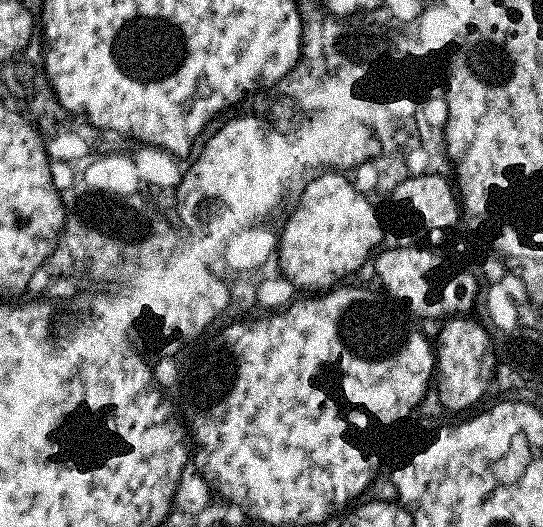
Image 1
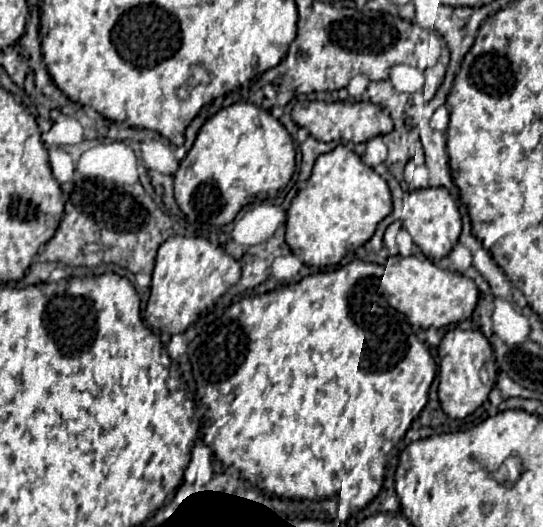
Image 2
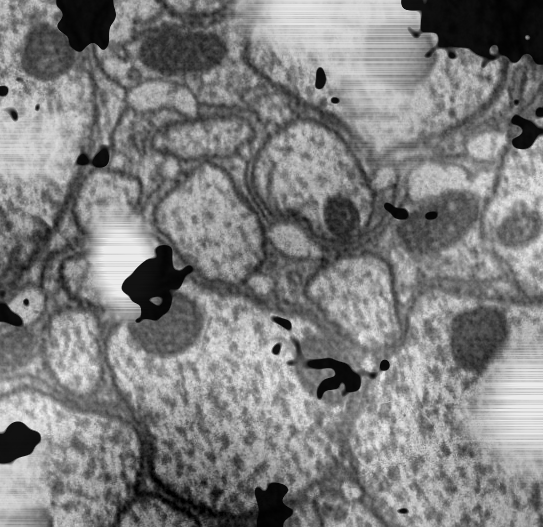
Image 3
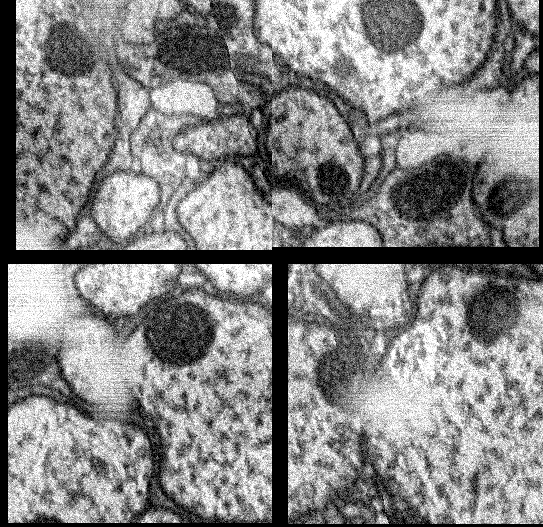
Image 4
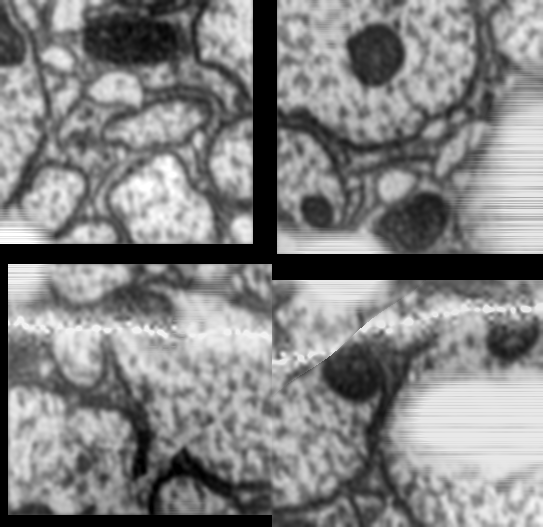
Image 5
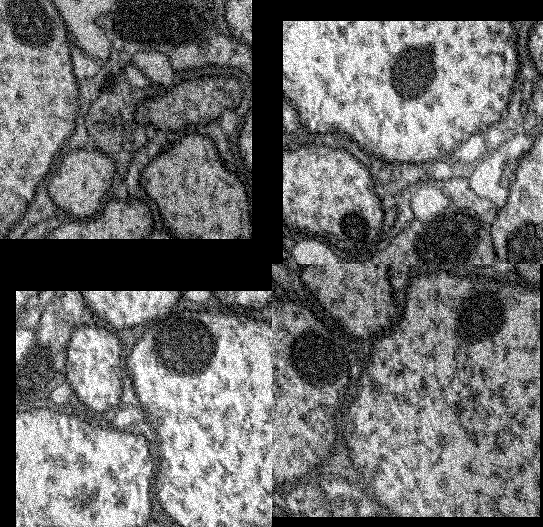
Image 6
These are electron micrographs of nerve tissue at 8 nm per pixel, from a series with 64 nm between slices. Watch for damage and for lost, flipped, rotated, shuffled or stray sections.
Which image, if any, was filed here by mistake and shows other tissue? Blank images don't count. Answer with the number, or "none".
none

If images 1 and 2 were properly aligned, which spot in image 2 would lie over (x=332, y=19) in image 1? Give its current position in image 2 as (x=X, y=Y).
(x=330, y=7)

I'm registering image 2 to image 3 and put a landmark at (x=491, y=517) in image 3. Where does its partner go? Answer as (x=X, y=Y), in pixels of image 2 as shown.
(x=55, y=499)

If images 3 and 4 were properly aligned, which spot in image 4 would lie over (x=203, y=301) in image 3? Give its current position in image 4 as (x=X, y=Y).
(x=216, y=312)

